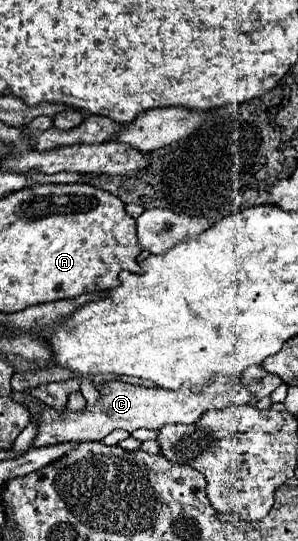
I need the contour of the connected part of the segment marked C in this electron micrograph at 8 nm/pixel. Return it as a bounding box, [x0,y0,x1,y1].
[31,376,253,446]

